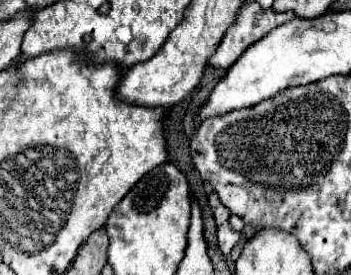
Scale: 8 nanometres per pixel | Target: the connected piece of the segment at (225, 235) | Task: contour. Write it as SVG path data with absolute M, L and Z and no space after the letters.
M230 223L218 225L218 245L220 245L220 249L222 249L224 255L228 255L230 249L232 249L238 241L240 241L240 233L234 231L234 229L230 227Z

